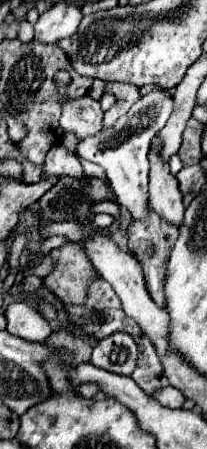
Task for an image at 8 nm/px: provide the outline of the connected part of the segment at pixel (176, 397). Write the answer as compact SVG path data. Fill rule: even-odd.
M165 387L161 393L155 393L153 397L155 397L161 405L165 405L165 407L169 407L169 409L183 407L183 403L185 403L185 395L183 395L179 389L175 389L175 387Z

